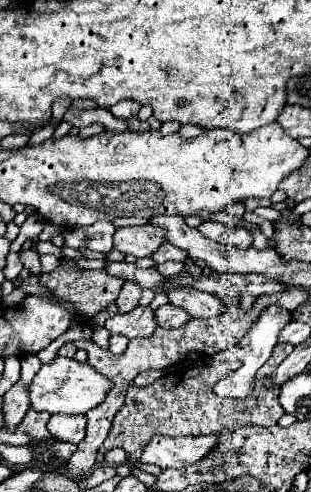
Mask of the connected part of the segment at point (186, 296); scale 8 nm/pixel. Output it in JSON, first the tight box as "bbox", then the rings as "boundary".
{"bbox":[170,291,226,317],"boundary":[[[170,291],[170,301],[186,309],[192,317],[216,317],[226,311],[226,305],[216,297],[202,291]]]}

